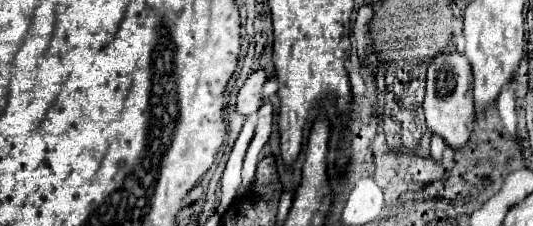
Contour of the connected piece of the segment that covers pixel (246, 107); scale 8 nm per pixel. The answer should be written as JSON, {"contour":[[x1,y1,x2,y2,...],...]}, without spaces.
{"contour":[[263,70,253,72,245,80,245,84,237,92,237,104,235,104,237,114,247,116,247,114,255,114,257,112,257,108,259,108,259,94,261,94,261,88,263,88,265,80,267,80,267,76,265,76]]}

